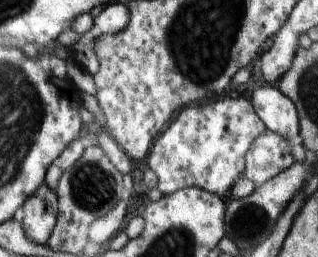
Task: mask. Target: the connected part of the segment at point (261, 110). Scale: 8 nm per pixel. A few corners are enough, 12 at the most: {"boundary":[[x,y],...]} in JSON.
{"boundary":[[266,83],[252,92],[252,108],[273,134],[298,141],[294,104]]}

